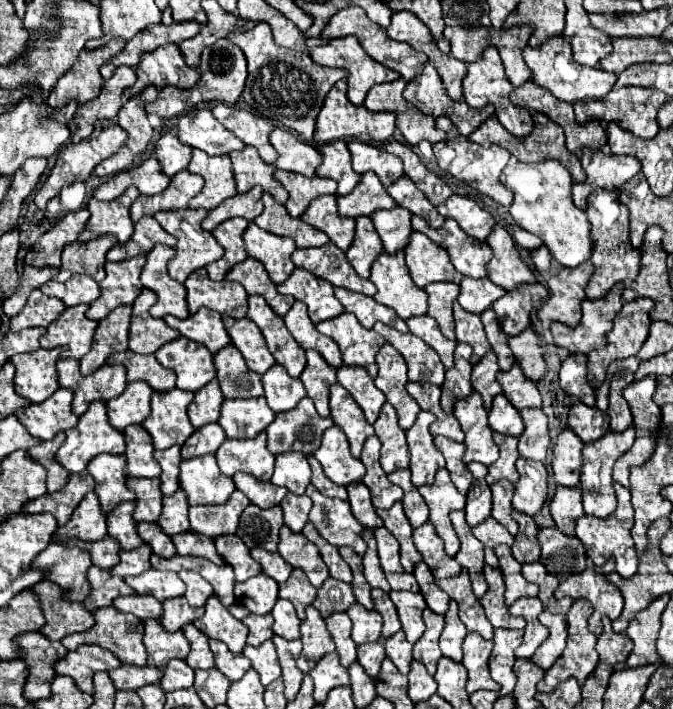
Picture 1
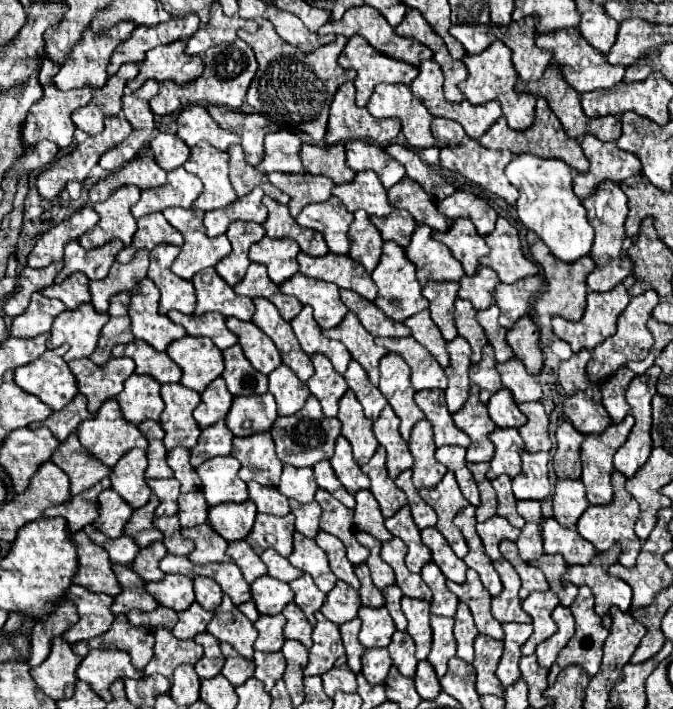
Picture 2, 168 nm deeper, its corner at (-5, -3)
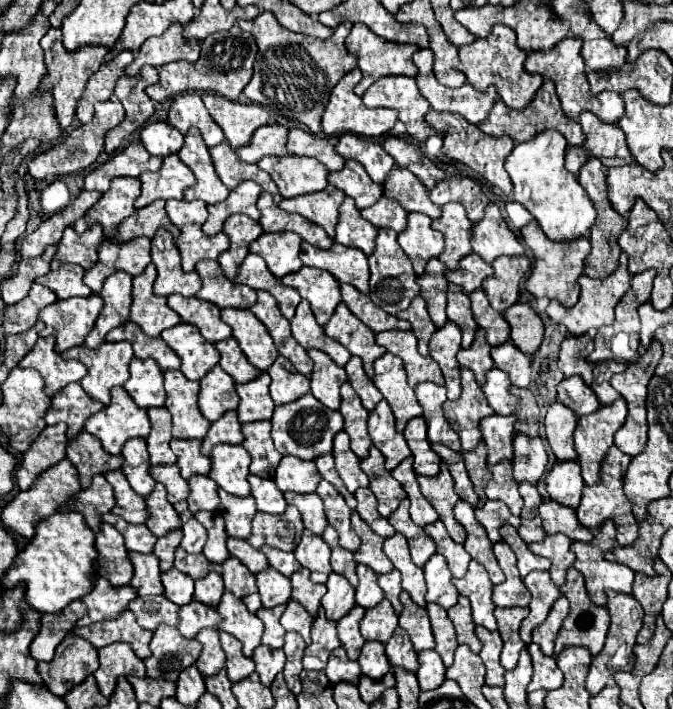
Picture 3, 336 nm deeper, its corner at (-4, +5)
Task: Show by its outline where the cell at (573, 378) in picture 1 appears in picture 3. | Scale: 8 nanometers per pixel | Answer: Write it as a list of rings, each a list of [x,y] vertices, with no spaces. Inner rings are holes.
[[[583,334],[579,338],[569,336],[561,344],[559,352],[559,370],[565,378],[569,376],[581,376],[587,386],[593,382],[593,364],[587,362],[589,352],[593,350],[593,338],[589,334]]]

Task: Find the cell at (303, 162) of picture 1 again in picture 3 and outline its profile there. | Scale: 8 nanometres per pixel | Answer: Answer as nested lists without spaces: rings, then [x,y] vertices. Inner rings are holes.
[[[281,124],[261,126],[255,130],[251,144],[237,150],[237,156],[249,164],[257,164],[263,156],[287,156],[287,134],[289,128]]]

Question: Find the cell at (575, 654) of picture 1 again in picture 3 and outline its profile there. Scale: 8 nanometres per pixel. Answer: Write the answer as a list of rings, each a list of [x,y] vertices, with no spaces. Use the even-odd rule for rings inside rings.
[[[569,568],[567,570],[567,582],[559,588],[565,596],[567,596],[567,600],[569,600],[569,604],[571,604],[571,612],[569,612],[569,616],[565,618],[565,622],[563,622],[563,626],[561,626],[561,630],[559,630],[559,636],[557,636],[557,640],[555,640],[555,658],[561,654],[561,650],[565,650],[565,648],[569,648],[569,646],[583,646],[583,648],[587,648],[593,656],[597,656],[599,652],[601,652],[601,648],[603,648],[603,644],[605,644],[605,634],[607,634],[607,630],[609,630],[609,614],[607,614],[607,610],[605,608],[599,608],[597,604],[593,604],[591,600],[589,600],[589,594],[587,594],[587,590],[585,590],[585,580],[583,580],[583,574],[581,572],[577,572],[575,568]]]

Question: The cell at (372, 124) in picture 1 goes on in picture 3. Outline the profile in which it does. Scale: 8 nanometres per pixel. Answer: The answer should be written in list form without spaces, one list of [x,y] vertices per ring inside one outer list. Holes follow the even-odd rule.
[[[355,68],[355,70],[347,72],[339,80],[339,84],[333,88],[331,98],[329,98],[329,104],[327,104],[325,114],[323,114],[323,120],[321,120],[321,130],[327,136],[353,132],[353,134],[359,134],[359,136],[365,136],[365,138],[377,138],[377,136],[393,130],[393,124],[397,122],[395,110],[389,110],[389,108],[367,108],[363,104],[363,100],[359,96],[355,96],[355,92],[353,92],[353,88],[355,88],[355,84],[359,80],[361,80],[361,72],[359,72],[359,68]]]

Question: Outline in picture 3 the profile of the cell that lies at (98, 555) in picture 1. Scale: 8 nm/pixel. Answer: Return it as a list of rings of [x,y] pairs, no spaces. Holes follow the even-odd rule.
[[[103,514],[103,522],[113,524],[125,538],[125,548],[127,550],[135,550],[135,552],[151,552],[157,538],[149,532],[149,528],[145,524],[127,524],[123,518],[115,516],[115,514]]]

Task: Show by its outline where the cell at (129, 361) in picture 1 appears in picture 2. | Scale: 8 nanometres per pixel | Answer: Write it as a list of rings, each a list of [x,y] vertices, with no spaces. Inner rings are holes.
[[[132,340],[132,344],[126,344],[116,348],[116,356],[130,356],[136,362],[136,374],[150,374],[160,384],[168,382],[180,382],[182,370],[176,362],[170,360],[166,352],[158,352],[152,346],[148,346],[144,340]]]

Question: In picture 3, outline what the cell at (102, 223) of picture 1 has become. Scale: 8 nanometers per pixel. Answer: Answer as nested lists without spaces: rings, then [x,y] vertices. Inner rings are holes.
[[[113,178],[111,188],[101,196],[101,200],[85,214],[85,218],[75,222],[77,234],[83,234],[91,224],[103,224],[105,236],[115,238],[121,222],[135,212],[133,202],[141,192],[139,178]]]

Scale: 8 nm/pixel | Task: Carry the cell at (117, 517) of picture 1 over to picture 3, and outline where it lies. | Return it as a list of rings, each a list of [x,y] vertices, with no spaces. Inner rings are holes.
[[[157,484],[153,488],[153,492],[145,498],[147,502],[147,520],[145,524],[149,526],[149,530],[159,538],[169,530],[179,530],[181,528],[181,520],[179,514],[175,512],[175,508],[167,502],[167,490],[163,484]]]

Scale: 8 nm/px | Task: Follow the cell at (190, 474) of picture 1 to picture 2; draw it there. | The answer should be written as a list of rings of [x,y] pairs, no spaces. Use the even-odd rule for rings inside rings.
[[[216,456],[202,462],[196,472],[202,480],[202,492],[210,506],[220,502],[248,500],[246,484],[238,478],[240,462],[232,456]]]

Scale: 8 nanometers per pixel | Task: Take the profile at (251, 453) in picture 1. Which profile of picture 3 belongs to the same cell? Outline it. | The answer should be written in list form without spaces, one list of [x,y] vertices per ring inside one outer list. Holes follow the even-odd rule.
[[[249,422],[243,424],[243,448],[251,454],[251,474],[259,478],[273,478],[281,454],[271,442],[271,422]]]

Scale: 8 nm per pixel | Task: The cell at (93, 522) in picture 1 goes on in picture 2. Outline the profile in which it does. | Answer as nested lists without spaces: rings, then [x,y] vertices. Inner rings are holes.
[[[108,488],[100,494],[100,518],[94,522],[94,526],[106,536],[118,538],[124,534],[124,526],[132,518],[132,512],[134,508],[128,506],[128,502],[120,498],[118,492]]]

